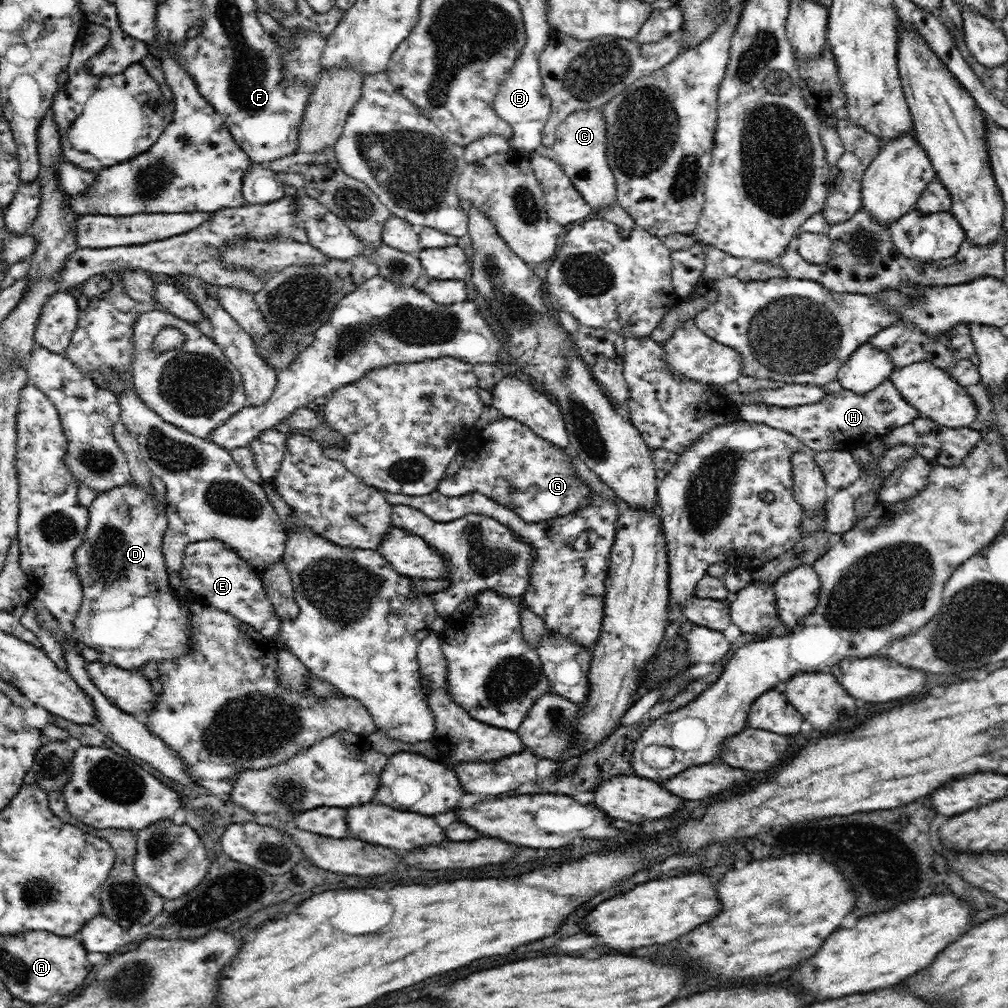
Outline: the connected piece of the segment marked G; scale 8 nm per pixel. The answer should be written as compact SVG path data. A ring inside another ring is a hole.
M504 417L496 420L480 431L479 438L472 444L476 448L466 454L466 462L460 468L460 472L449 478L444 476L437 486L438 492L447 497L482 492L498 504L513 510L523 521L531 523L561 517L589 505L589 498L594 492L591 492L591 488L574 473L574 467L569 461L570 454L565 448L546 441L514 418Z

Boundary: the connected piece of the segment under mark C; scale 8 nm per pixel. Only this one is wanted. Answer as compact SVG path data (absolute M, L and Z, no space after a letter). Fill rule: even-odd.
M602 108L577 110L570 114L558 125L551 148L554 158L594 213L602 208L607 210L616 204L616 183L606 158L606 121Z

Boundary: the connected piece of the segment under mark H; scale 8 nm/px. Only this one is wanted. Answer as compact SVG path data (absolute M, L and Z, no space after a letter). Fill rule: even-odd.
M890 379L878 384L866 394L841 389L837 393L824 395L820 402L810 405L781 408L764 403L738 403L738 406L742 421L784 430L815 453L825 450L856 450L875 439L883 438L894 428L900 428L919 418L918 410L906 403Z

